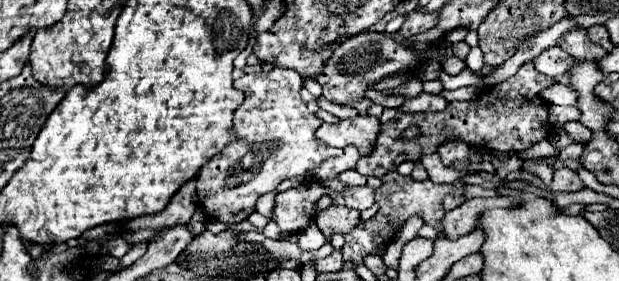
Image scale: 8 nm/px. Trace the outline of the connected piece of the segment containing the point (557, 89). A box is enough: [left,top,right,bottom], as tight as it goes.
[544,82,578,106]

